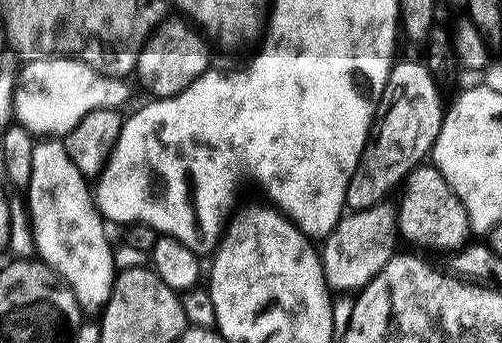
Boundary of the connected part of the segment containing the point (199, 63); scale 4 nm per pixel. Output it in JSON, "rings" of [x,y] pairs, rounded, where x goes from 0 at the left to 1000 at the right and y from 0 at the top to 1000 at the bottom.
{"rings":[[[329,52],[311,76],[309,90],[285,125],[285,143],[277,149],[277,166],[269,184],[267,219],[277,222],[287,262],[303,268],[299,277],[309,286],[353,277],[416,198],[414,120],[371,55],[355,55]]]}

